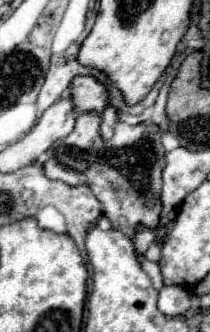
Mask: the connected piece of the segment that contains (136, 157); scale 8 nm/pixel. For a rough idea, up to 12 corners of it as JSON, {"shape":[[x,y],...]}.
{"shape":[[101,114],[43,160],[47,178],[89,184],[113,228],[159,230],[165,148],[157,124]]}

